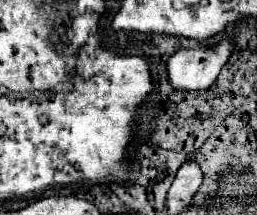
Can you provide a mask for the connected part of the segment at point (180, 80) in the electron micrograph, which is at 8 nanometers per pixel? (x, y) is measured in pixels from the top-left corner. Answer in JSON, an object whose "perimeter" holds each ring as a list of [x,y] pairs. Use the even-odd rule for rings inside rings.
{"perimeter":[[[223,40],[215,48],[181,48],[167,60],[167,78],[173,90],[207,90],[225,66],[233,44]]]}

